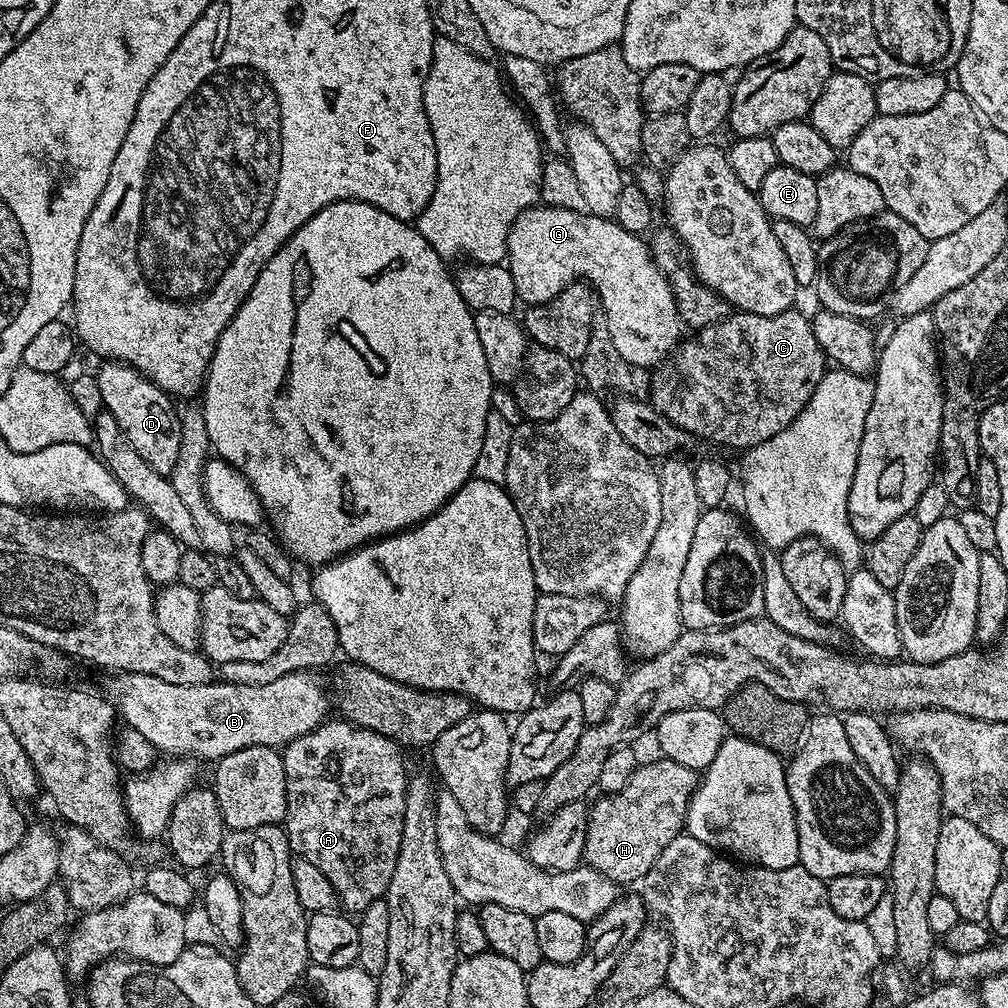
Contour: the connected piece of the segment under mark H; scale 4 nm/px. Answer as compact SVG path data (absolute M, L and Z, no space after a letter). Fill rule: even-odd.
M655 759L649 764L641 763L637 766L630 782L626 782L626 786L622 786L622 790L601 795L599 797L601 800L596 805L594 803L591 805L588 814L583 863L587 867L598 870L619 886L632 883L635 885L637 882L643 881L650 866L654 866L658 854L662 854L662 850L666 850L666 846L675 836L681 835L685 831L684 819L692 802L692 796L696 793L697 769L678 766L678 762L673 760Z

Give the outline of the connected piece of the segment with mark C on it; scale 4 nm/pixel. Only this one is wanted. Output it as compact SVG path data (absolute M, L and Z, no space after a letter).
M736 310L725 320L699 329L695 333L696 340L681 339L663 361L651 369L652 408L682 431L691 432L693 437L700 439L701 436L739 450L758 446L786 430L806 402L810 402L826 371L826 357L818 346L818 338L814 338L812 321L796 311L766 317Z

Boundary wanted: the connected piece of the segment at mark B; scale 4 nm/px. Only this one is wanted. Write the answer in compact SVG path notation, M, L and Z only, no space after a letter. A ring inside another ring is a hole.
M315 671L291 672L282 674L282 678L274 678L274 682L266 682L266 686L242 686L213 682L202 686L174 686L174 682L162 682L162 678L154 678L150 674L134 674L122 672L113 675L110 688L110 699L116 705L116 711L123 723L129 728L138 730L138 734L146 737L157 753L167 754L172 758L195 758L197 761L220 761L226 754L234 754L234 750L242 750L246 746L266 746L283 749L296 736L313 732L320 724L325 723L329 715L330 696L324 693Z

